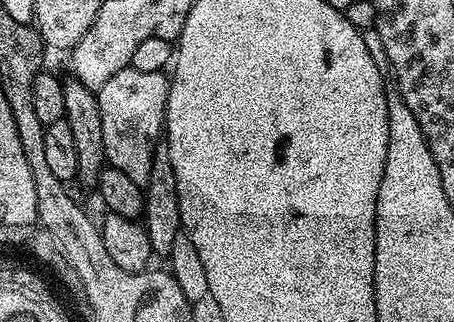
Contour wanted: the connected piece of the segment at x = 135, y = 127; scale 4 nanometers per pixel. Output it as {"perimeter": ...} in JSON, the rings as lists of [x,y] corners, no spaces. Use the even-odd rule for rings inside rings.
{"perimeter":[[[132,67],[111,75],[103,87],[96,90],[99,103],[99,119],[103,119],[103,151],[105,160],[112,168],[124,171],[137,185],[144,187],[147,175],[151,175],[151,159],[163,137],[165,104],[169,98],[170,78],[162,71],[144,72]]]}

